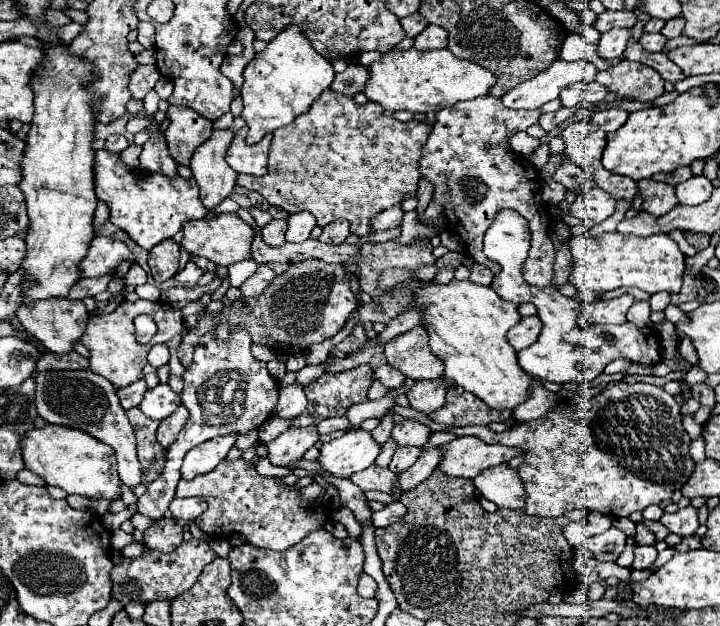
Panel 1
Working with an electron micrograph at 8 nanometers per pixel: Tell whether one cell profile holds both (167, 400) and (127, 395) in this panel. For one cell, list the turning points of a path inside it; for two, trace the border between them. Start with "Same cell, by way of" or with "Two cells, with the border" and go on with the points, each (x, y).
Two cells, with the border (139, 407), (140, 402), (144, 397), (144, 394), (149, 389)

